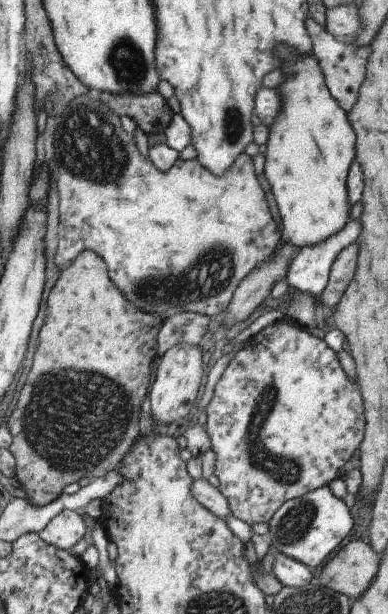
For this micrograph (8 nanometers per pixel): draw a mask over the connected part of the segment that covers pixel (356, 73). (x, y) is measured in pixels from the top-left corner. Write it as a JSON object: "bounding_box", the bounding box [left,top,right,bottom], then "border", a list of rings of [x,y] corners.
{"bounding_box":[304,16,368,112],"border":[[[310,16],[304,18],[304,26],[306,26],[306,34],[312,42],[312,56],[317,60],[321,73],[323,74],[326,88],[330,96],[340,104],[340,108],[346,112],[348,108],[352,108],[356,94],[358,94],[358,86],[364,78],[364,64],[366,64],[366,56],[368,56],[368,47],[356,47],[354,44],[340,44],[336,42],[333,36],[318,26]]]}

